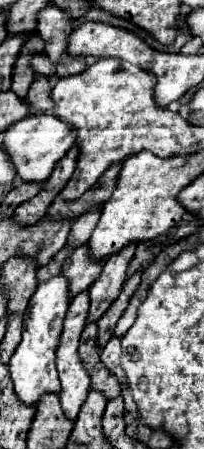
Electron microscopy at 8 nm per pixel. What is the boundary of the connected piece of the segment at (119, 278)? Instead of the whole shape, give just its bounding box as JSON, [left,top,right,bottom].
[88,243,136,321]

